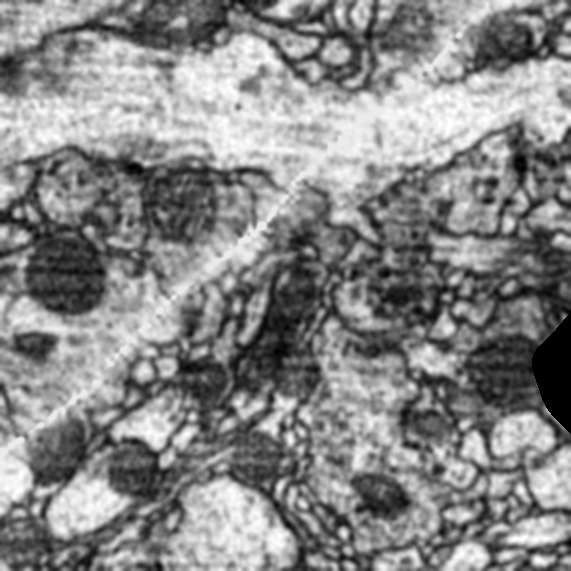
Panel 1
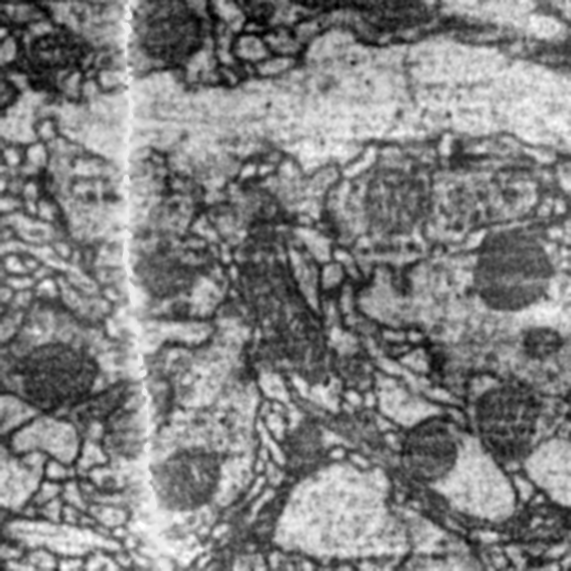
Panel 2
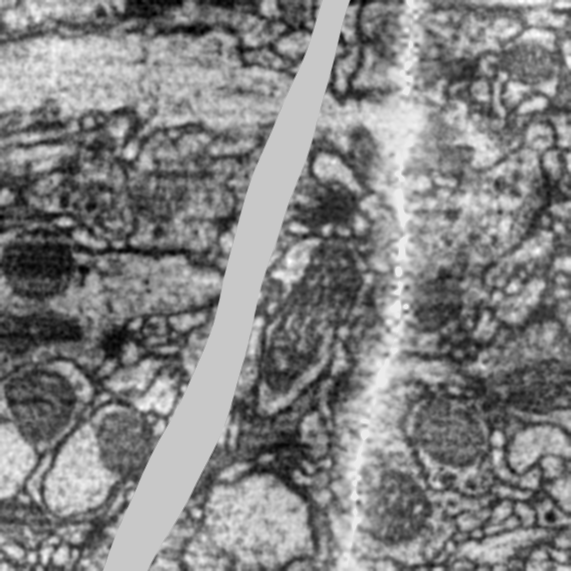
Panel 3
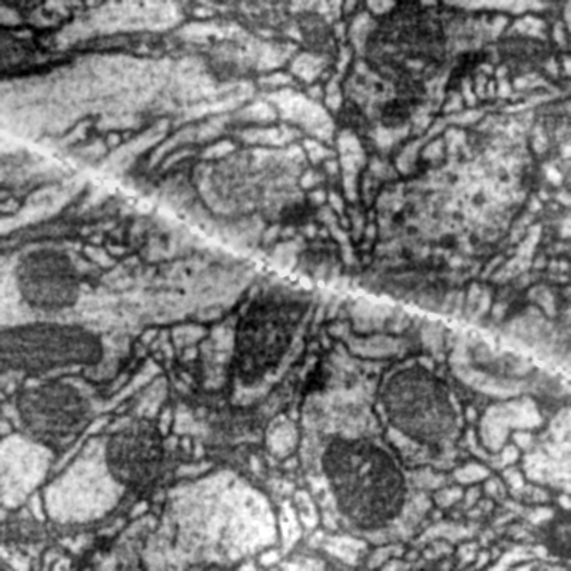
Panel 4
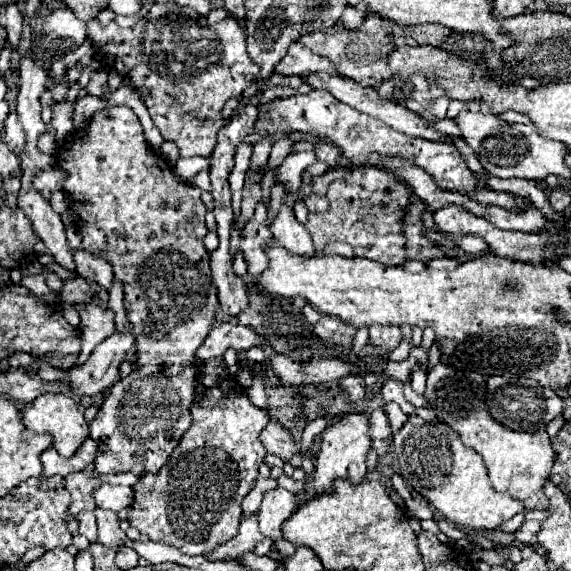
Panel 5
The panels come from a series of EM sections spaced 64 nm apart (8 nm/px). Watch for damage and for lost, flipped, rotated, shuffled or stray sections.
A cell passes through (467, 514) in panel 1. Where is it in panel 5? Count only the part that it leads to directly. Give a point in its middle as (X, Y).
(116, 498)

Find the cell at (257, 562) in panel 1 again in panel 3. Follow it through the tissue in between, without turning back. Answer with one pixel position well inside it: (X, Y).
(260, 525)

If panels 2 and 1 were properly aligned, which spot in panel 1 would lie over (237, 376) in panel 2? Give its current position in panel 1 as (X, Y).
(327, 391)

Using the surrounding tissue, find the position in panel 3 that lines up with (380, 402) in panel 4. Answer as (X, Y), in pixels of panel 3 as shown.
(406, 425)

